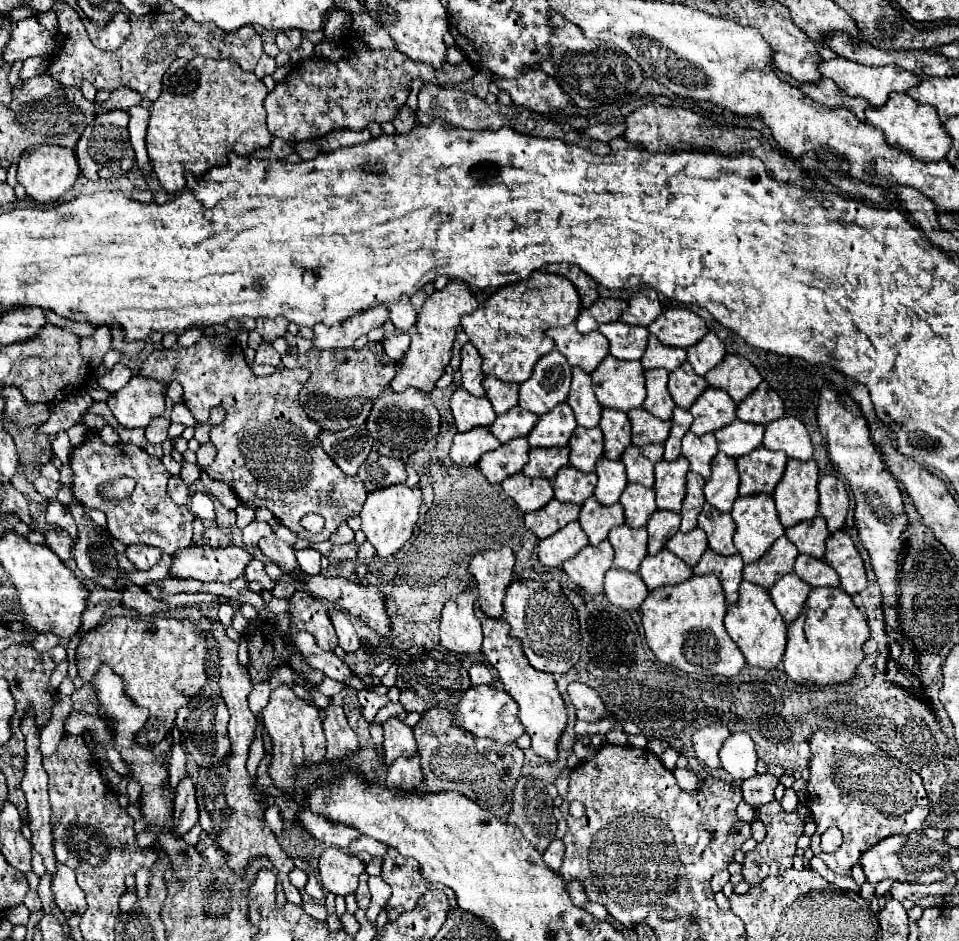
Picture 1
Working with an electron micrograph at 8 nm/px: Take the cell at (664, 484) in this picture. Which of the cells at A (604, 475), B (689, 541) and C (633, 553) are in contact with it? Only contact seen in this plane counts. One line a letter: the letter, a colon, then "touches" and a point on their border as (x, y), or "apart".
A: apart
B: apart
C: apart

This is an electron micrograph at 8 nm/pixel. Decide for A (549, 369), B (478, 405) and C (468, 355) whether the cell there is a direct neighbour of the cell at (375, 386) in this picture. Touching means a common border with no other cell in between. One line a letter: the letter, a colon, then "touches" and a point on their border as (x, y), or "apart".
A: apart
B: apart
C: apart

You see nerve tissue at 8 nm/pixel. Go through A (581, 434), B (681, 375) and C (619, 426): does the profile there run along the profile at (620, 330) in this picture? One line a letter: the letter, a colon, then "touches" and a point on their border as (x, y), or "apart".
A: apart
B: apart
C: apart

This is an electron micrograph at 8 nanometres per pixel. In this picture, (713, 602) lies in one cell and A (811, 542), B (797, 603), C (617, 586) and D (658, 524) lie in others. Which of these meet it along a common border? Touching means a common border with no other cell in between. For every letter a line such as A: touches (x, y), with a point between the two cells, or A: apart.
A: apart
B: apart
C: touches (645, 598)
D: apart

